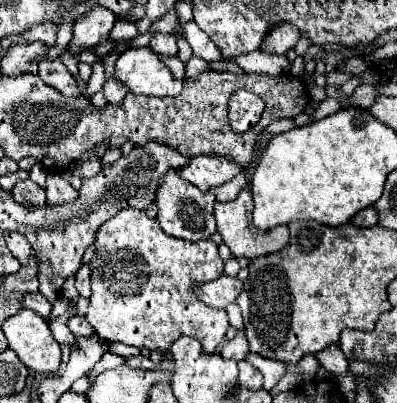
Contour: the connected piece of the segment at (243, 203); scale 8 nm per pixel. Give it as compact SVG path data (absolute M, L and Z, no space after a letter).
M244 189L234 201L216 203L214 205L214 217L216 217L218 233L222 235L224 243L230 247L234 257L254 259L260 255L276 253L276 251L284 249L284 245L288 245L288 227L286 225L280 225L276 229L270 229L270 231L260 231L252 225L252 193L250 193L250 189Z

